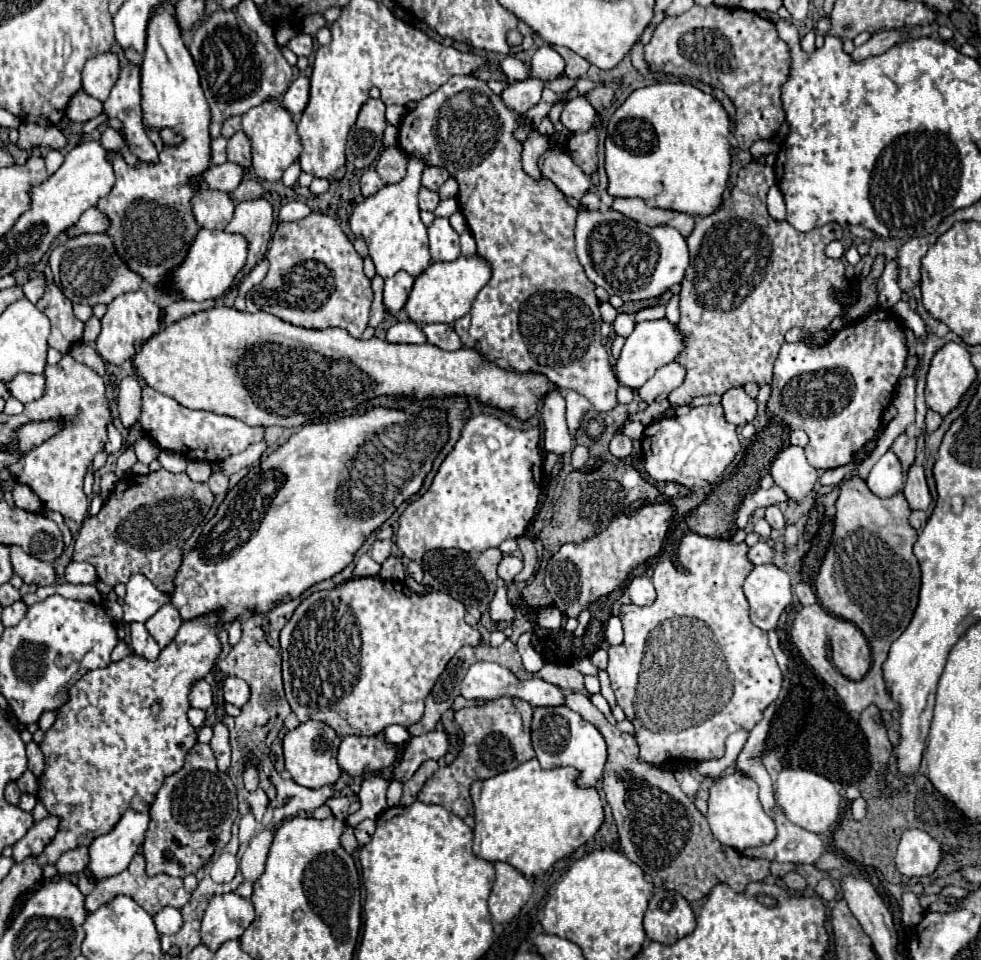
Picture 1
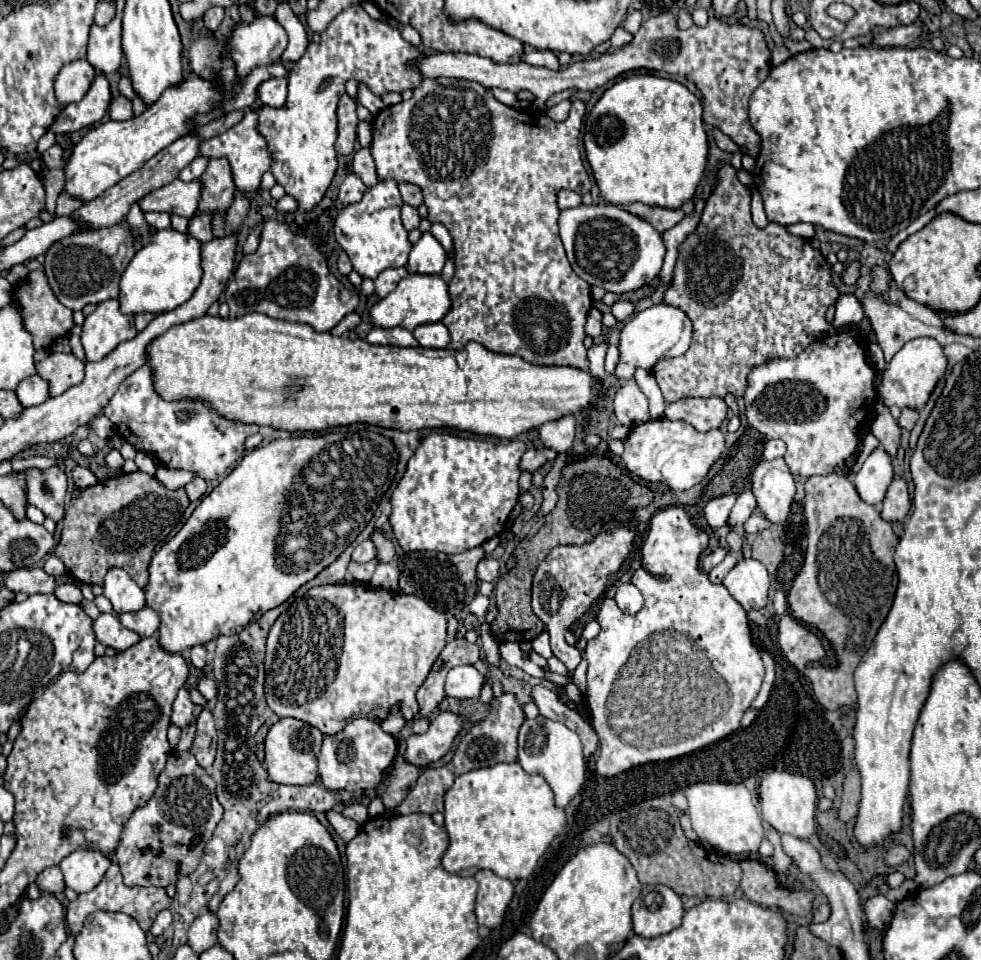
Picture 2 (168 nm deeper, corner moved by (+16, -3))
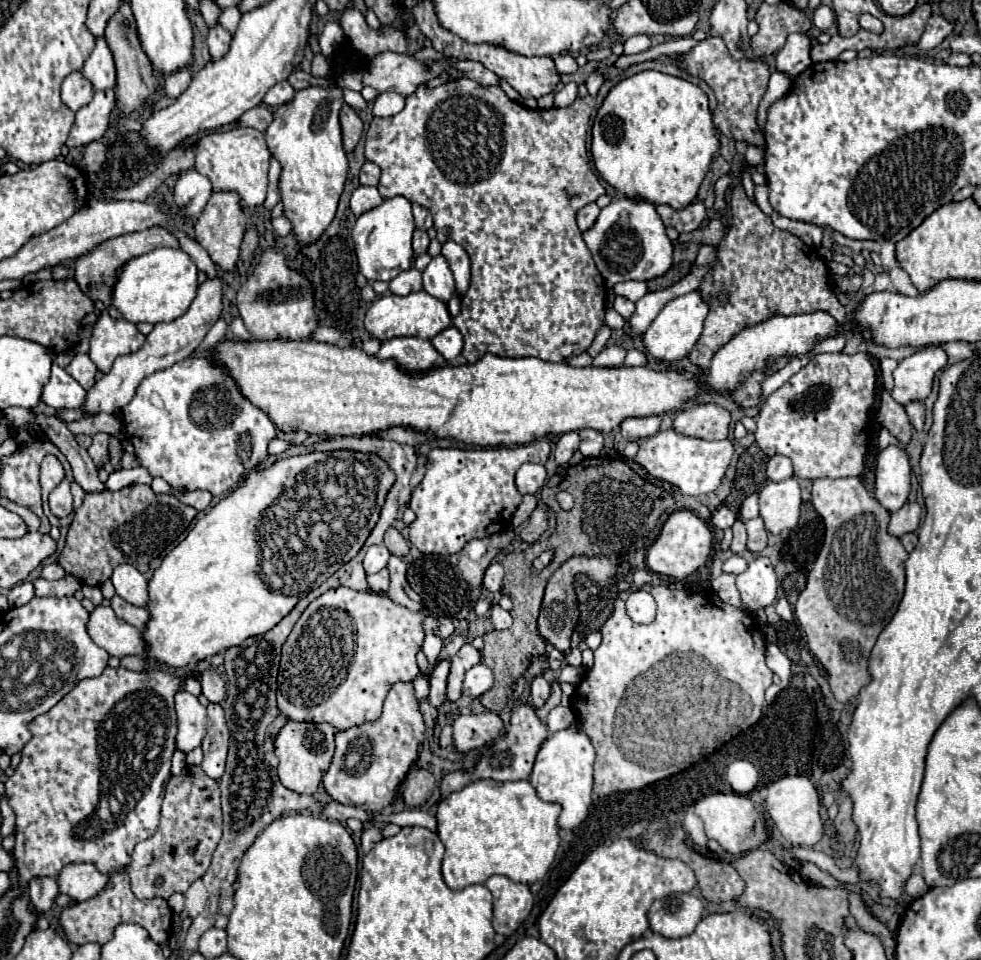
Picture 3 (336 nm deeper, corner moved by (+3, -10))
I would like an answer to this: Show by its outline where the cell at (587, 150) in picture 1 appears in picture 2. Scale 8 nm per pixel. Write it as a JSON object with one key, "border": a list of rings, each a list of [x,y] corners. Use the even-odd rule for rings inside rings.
{"border":[[[440,77],[440,79],[422,79],[420,87],[414,89],[412,99],[402,101],[398,105],[384,107],[378,115],[374,115],[370,151],[372,151],[374,163],[376,163],[378,179],[418,185],[422,189],[422,195],[424,195],[424,205],[428,207],[428,221],[430,223],[442,223],[454,239],[454,269],[456,271],[454,271],[452,281],[448,283],[448,293],[450,293],[452,305],[450,305],[450,311],[442,319],[442,323],[450,331],[450,337],[452,337],[450,347],[452,349],[464,349],[468,341],[476,341],[494,353],[518,355],[518,357],[522,357],[534,365],[570,365],[570,367],[578,367],[578,369],[588,371],[586,347],[582,341],[586,337],[584,323],[586,323],[588,309],[592,307],[592,295],[590,295],[590,285],[584,283],[584,279],[580,279],[568,263],[564,245],[560,243],[560,235],[558,235],[560,209],[556,205],[556,195],[561,189],[568,188],[583,195],[588,193],[592,187],[590,177],[588,177],[587,170],[584,169],[584,163],[582,163],[582,155],[580,155],[580,127],[582,127],[584,111],[586,111],[584,103],[580,99],[576,99],[576,101],[572,101],[568,119],[558,123],[542,111],[536,111],[536,109],[520,111],[516,107],[508,107],[508,105],[496,101],[492,91],[488,87],[476,83],[476,81]]]}

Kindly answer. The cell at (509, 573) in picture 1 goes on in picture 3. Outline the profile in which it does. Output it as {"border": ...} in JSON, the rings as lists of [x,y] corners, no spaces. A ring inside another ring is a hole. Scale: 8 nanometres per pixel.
{"border":[[[493,562],[493,564],[487,568],[487,572],[485,572],[483,586],[485,586],[487,590],[491,590],[491,592],[499,592],[501,586],[503,586],[503,576],[505,576],[503,566],[501,566],[499,562]]]}

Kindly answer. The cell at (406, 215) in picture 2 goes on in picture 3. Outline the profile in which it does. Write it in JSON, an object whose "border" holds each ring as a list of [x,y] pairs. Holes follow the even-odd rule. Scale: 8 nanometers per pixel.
{"border":[[[415,230],[413,234],[413,250],[415,250],[415,256],[427,252],[427,246],[429,246],[429,236],[427,236],[427,230]]]}

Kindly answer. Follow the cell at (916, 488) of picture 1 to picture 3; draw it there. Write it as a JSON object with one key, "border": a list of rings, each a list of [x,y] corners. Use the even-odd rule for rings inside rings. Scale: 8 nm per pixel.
{"border":[[[907,502],[903,508],[891,514],[889,522],[889,534],[893,536],[903,536],[907,532],[915,532],[921,522],[921,506],[917,502]]]}

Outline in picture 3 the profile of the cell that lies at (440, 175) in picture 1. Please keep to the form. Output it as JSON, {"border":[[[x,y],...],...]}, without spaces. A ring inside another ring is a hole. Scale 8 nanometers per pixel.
{"border":[[[413,204],[413,218],[415,218],[415,226],[417,228],[423,228],[423,230],[429,230],[433,226],[433,218],[431,218],[431,212],[421,206],[421,204]]]}

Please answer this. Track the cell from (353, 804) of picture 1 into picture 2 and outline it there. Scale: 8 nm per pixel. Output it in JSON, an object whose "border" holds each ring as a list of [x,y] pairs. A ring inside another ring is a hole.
{"border":[[[352,803],[352,805],[346,805],[342,814],[345,817],[354,819],[359,825],[363,825],[368,818],[367,807],[364,807],[362,803]]]}

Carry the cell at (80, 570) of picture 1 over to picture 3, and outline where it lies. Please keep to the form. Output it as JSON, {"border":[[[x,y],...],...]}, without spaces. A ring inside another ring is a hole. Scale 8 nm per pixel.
{"border":[[[47,564],[43,566],[43,574],[41,574],[45,580],[61,580],[65,578],[65,570],[61,564]]]}

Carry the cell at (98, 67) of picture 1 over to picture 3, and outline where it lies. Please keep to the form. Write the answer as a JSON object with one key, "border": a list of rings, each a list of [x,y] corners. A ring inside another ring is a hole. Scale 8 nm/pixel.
{"border":[[[73,72],[69,74],[63,84],[61,84],[61,100],[75,112],[81,106],[89,104],[93,98],[95,90],[93,84],[81,74],[81,72]]]}

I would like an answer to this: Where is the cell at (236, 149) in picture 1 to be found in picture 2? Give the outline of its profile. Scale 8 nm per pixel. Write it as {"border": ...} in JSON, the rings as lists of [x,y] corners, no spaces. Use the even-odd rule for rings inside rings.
{"border":[[[212,159],[208,163],[208,169],[200,177],[202,183],[202,195],[196,209],[196,215],[200,213],[220,213],[226,215],[228,207],[232,205],[232,199],[236,195],[236,187],[232,181],[232,171],[228,161]]]}

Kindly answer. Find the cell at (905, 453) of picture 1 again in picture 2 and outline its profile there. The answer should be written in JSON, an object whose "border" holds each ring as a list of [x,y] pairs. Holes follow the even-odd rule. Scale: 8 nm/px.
{"border":[[[876,401],[876,415],[874,415],[874,423],[872,423],[872,433],[878,437],[884,451],[894,457],[896,449],[900,445],[900,427],[894,421],[894,417],[890,415],[890,409],[880,401]]]}

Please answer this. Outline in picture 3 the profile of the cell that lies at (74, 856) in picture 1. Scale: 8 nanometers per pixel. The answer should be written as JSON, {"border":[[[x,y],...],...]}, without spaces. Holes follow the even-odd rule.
{"border":[[[33,878],[29,882],[27,894],[31,898],[31,904],[35,906],[36,915],[51,910],[55,904],[55,898],[59,896],[59,884],[55,878]]]}

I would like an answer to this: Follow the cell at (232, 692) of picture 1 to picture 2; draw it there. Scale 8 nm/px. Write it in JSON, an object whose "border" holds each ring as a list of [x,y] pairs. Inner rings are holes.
{"border":[[[204,677],[198,681],[198,691],[202,693],[204,699],[214,699],[216,693],[218,693],[218,687],[216,687],[216,681],[210,679],[210,677]]]}

